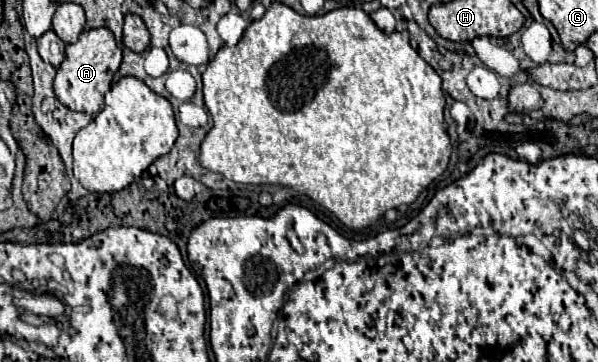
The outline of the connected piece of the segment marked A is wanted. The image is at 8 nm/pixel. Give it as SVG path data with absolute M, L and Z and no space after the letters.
M95 28L81 32L75 44L67 46L67 56L63 64L57 68L57 76L53 80L55 96L61 104L71 110L97 114L103 108L103 96L111 88L113 74L121 64L121 48L115 44L113 32L109 28Z

